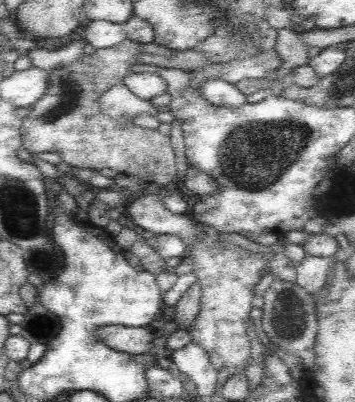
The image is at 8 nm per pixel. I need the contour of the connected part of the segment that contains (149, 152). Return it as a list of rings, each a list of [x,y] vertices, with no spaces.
[[[125,38],[113,47],[95,49],[91,55],[84,54],[70,65],[49,71],[47,91],[32,105],[21,125],[23,147],[32,155],[55,151],[65,165],[73,167],[97,171],[107,167],[118,174],[136,175],[148,179],[155,188],[173,181],[176,157],[166,135],[133,124],[130,119],[115,121],[100,109],[98,99],[131,73],[131,67],[140,62],[137,56],[138,44]]]

